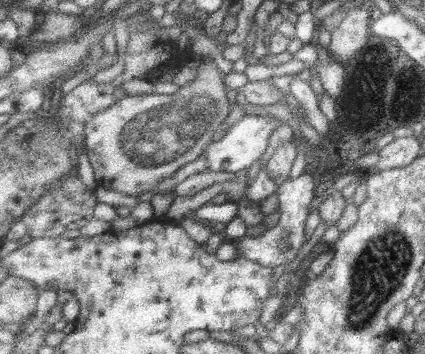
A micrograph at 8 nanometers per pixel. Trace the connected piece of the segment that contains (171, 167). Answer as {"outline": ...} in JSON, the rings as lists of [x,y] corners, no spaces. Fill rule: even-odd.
{"outline":[[[204,57],[203,66],[197,71],[195,79],[179,87],[179,90],[171,95],[158,95],[157,93],[128,94],[110,106],[107,110],[99,112],[91,117],[85,125],[84,140],[85,152],[93,166],[95,179],[101,186],[107,186],[114,191],[131,196],[139,196],[143,192],[152,190],[165,178],[175,174],[185,164],[191,164],[193,160],[199,160],[199,156],[207,153],[212,140],[219,136],[220,128],[227,116],[231,116],[231,102],[227,100],[225,90],[225,75],[217,69],[215,62],[209,64],[211,59]]]}

